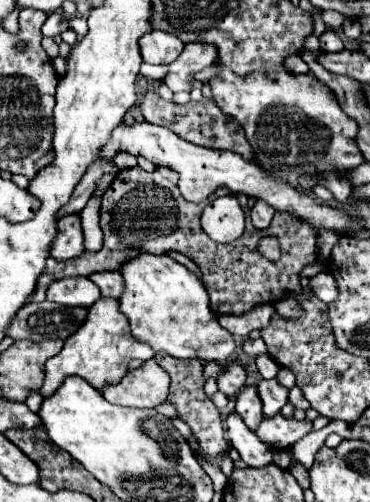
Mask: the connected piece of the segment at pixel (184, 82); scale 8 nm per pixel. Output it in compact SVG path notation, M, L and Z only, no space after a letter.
M187 43L179 59L169 65L169 75L163 79L165 85L177 93L177 91L191 91L193 73L201 71L203 67L209 67L217 63L217 47L209 43Z

